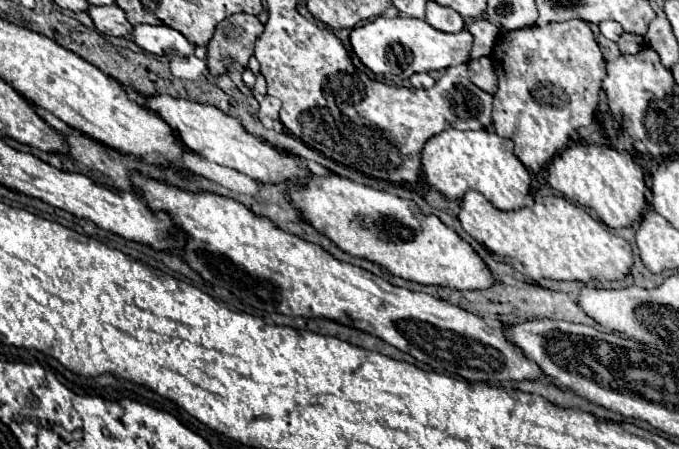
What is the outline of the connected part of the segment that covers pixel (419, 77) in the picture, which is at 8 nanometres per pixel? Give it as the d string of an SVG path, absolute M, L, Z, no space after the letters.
M415 73L415 75L411 75L411 85L415 87L415 89L429 89L429 87L433 87L433 83L435 83L435 79L429 75L429 73Z

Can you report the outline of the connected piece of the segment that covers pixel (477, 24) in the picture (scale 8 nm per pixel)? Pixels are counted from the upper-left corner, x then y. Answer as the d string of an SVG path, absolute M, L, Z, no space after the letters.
M479 17L479 19L471 21L467 25L467 29L475 37L475 45L473 45L473 51L471 51L471 59L479 59L481 55L489 55L491 49L493 49L493 41L497 41L497 35L499 35L497 25L493 25L491 21Z

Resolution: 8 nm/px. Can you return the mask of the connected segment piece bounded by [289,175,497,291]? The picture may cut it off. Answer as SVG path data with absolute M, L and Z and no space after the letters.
M309 175L305 187L291 187L291 201L319 233L327 235L343 251L369 259L393 275L457 291L485 291L497 283L493 271L451 227L435 215L425 215L415 201L377 191L347 177Z

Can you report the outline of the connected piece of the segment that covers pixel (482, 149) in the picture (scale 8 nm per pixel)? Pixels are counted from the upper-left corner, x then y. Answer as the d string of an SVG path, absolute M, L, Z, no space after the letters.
M447 129L433 135L423 147L423 171L427 183L439 189L449 199L461 199L465 191L475 189L483 193L497 209L513 211L525 205L531 175L527 167L515 157L513 141L503 139L487 129L459 131Z

